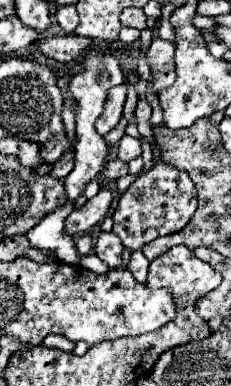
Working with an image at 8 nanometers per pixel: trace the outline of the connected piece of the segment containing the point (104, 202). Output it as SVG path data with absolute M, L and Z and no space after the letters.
M100 188L100 192L94 198L90 198L84 208L76 208L72 216L68 216L66 232L72 236L88 232L92 226L100 224L106 218L110 204L112 204L112 192L108 188Z

